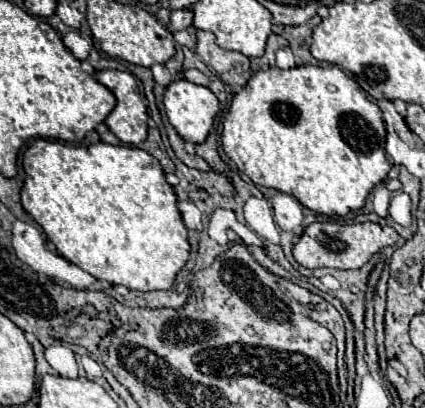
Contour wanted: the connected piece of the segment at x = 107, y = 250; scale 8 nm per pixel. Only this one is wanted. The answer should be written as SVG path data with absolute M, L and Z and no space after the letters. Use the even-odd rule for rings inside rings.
M37 138L23 152L23 168L27 176L21 190L21 204L65 260L83 268L97 280L123 284L139 292L169 290L173 286L177 272L189 260L189 242L187 228L177 210L177 196L173 186L165 180L157 158L133 146L99 142L83 148Z

